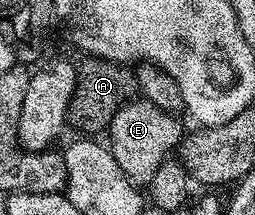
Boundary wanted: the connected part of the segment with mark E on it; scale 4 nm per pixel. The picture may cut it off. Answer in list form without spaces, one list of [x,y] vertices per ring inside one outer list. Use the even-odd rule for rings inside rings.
[[[131,100],[118,109],[116,116],[112,116],[108,127],[108,149],[116,164],[120,164],[120,172],[124,172],[124,176],[128,176],[128,180],[135,186],[149,187],[152,176],[156,176],[156,168],[160,168],[163,160],[173,155],[183,141],[184,133],[178,121],[175,115],[145,100]]]

